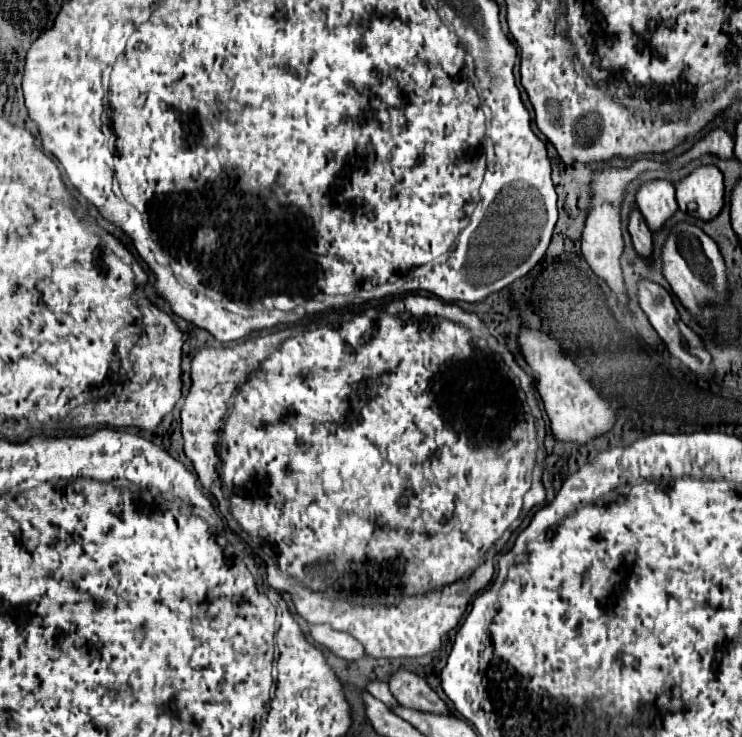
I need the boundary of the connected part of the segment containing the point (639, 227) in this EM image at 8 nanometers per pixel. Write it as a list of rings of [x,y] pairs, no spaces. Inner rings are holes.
[[[634,208],[630,212],[630,218],[628,218],[628,232],[632,236],[632,242],[634,242],[634,248],[640,256],[650,256],[652,252],[652,232],[650,228],[646,226],[642,214]]]

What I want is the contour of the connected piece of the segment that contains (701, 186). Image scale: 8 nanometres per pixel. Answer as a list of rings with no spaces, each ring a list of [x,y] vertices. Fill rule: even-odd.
[[[714,164],[696,168],[676,184],[676,202],[682,212],[712,220],[724,206],[722,172]]]

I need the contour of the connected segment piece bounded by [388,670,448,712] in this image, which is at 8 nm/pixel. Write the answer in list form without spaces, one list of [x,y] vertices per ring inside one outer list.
[[[396,670],[388,678],[388,686],[392,696],[400,704],[408,704],[408,708],[424,708],[432,712],[448,712],[446,704],[438,698],[438,694],[416,674],[410,670]]]

